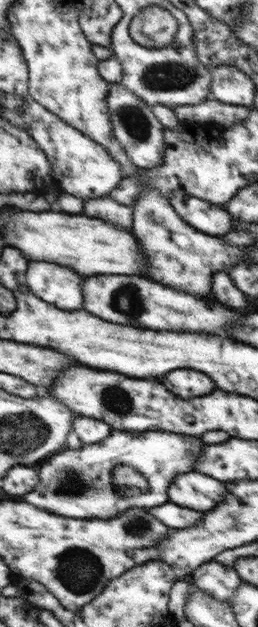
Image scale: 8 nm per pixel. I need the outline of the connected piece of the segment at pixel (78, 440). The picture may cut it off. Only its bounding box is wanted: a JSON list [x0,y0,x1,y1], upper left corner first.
[65,415,111,450]

